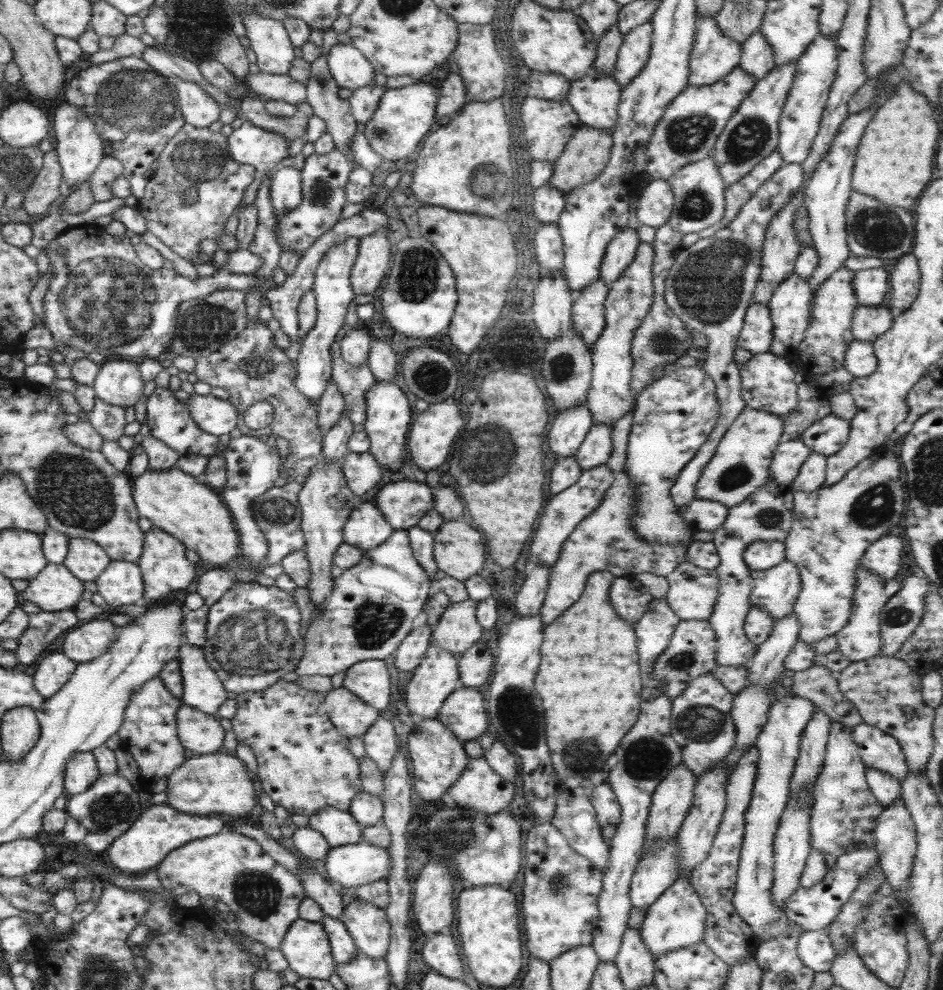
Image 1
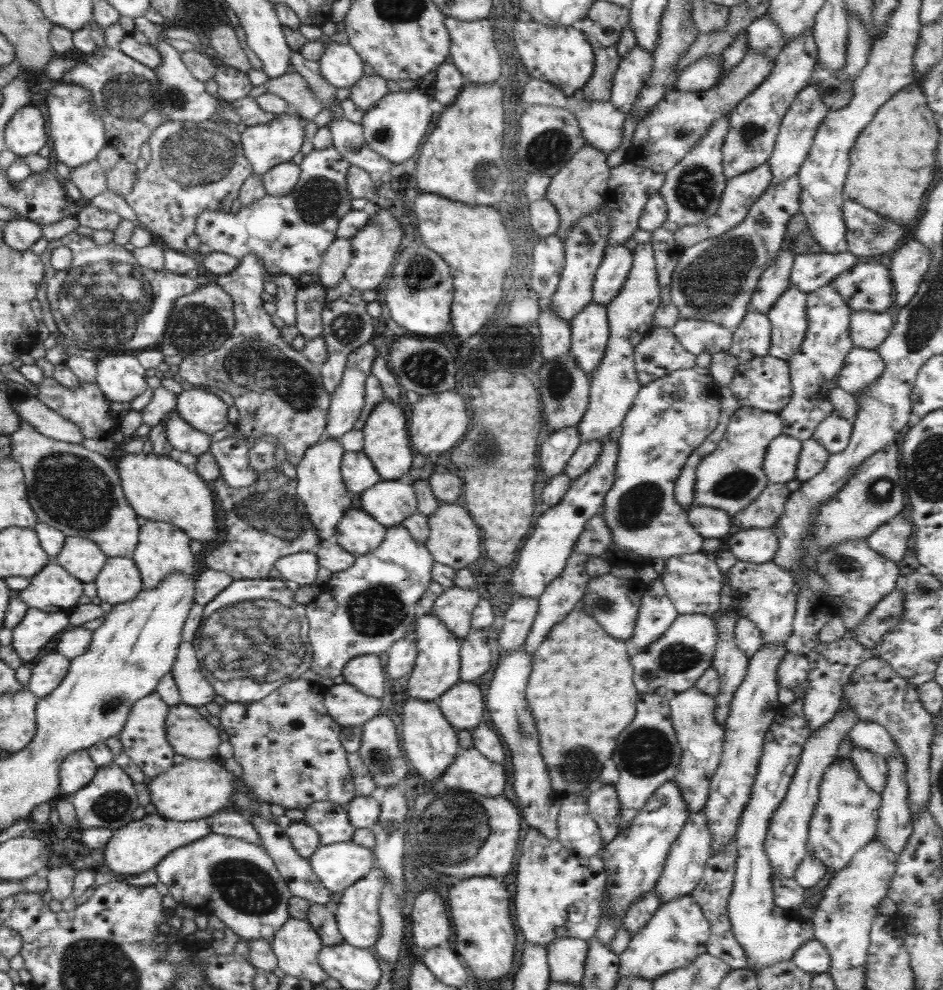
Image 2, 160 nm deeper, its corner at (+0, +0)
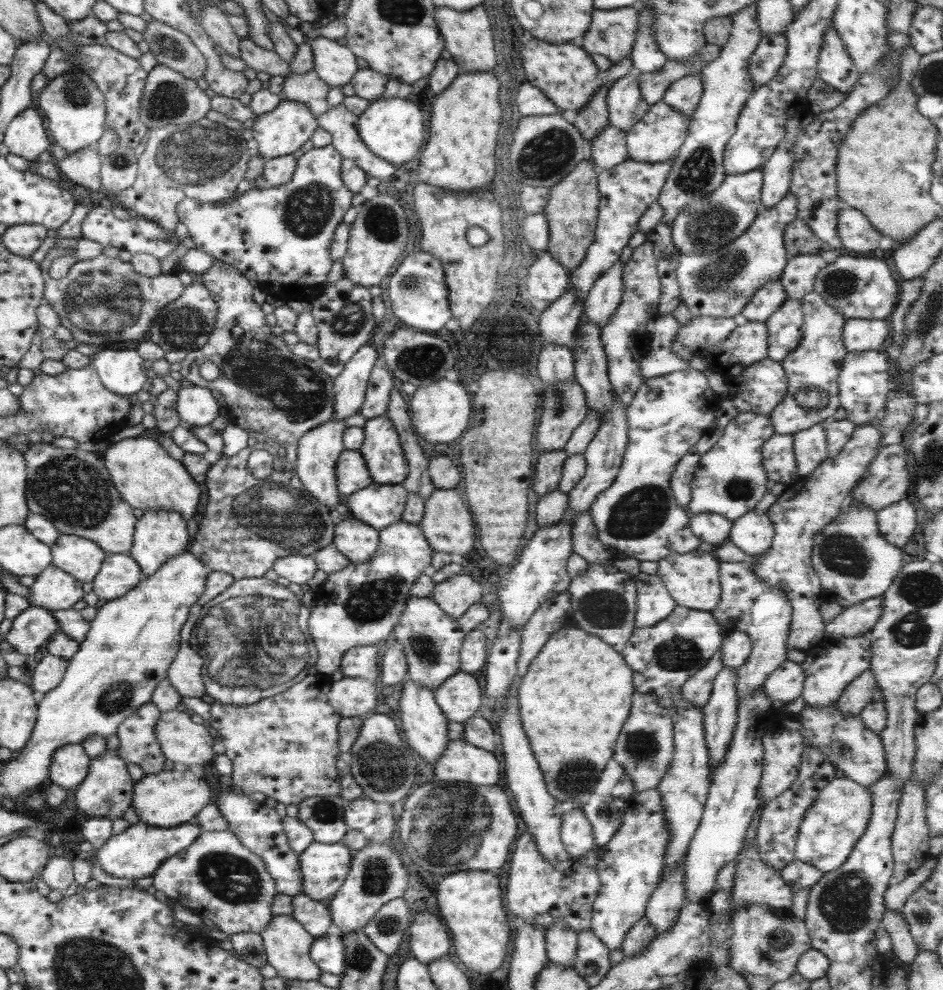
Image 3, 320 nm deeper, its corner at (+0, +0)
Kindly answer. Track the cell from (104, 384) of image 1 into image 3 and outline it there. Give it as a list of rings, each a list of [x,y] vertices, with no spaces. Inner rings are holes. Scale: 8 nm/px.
[[[107,349],[95,351],[90,364],[96,370],[101,384],[109,392],[128,397],[143,388],[146,362],[133,349]]]

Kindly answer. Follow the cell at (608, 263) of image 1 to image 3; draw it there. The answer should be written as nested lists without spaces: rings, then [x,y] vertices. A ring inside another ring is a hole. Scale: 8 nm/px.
[[[618,258],[611,268],[607,268],[607,271],[601,273],[582,302],[581,316],[599,328],[608,324],[619,306],[623,290],[621,280],[623,265]]]

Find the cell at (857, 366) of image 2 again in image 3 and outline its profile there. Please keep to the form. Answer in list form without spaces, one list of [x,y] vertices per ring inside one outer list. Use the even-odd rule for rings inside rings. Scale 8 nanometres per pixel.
[[[879,351],[847,352],[842,358],[841,368],[836,378],[838,401],[856,427],[873,421],[885,406],[888,392],[893,386],[891,354]]]

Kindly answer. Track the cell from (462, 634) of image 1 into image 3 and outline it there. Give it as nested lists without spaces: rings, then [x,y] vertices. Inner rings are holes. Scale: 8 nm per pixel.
[[[458,574],[434,584],[431,602],[457,622],[469,606],[481,601],[481,585],[467,574]]]

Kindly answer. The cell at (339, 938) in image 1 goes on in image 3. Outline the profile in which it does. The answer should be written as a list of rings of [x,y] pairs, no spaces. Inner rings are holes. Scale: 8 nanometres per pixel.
[[[299,893],[291,897],[291,916],[301,924],[301,926],[314,938],[323,936],[327,932],[327,926],[332,921],[330,917],[330,912],[327,907],[325,907],[321,902],[316,900],[311,900],[308,896],[303,893]]]

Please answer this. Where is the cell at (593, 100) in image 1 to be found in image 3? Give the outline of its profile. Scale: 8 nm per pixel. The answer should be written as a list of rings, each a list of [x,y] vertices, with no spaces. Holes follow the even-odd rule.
[[[607,124],[592,140],[589,140],[589,159],[598,170],[613,168],[616,164],[627,159],[625,133]]]

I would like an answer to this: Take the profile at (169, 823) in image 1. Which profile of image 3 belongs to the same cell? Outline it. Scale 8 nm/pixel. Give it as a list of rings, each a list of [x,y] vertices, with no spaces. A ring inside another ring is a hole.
[[[137,821],[118,834],[112,834],[96,850],[97,864],[101,870],[115,878],[137,880],[152,876],[154,870],[167,858],[187,848],[202,830],[195,822],[184,822],[167,828],[157,828]]]

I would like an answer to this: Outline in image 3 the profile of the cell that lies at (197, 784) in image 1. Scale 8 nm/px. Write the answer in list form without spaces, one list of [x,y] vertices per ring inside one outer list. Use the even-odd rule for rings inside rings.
[[[176,766],[172,770],[161,770],[136,780],[132,786],[130,806],[135,808],[135,814],[143,824],[167,828],[188,821],[192,822],[200,808],[213,802],[214,798],[211,787],[201,779],[201,774],[197,770]]]

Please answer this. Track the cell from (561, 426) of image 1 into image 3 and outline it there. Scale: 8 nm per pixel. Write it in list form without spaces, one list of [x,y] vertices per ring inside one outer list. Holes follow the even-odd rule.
[[[564,449],[540,452],[534,457],[533,482],[530,486],[538,498],[558,489],[565,457]]]

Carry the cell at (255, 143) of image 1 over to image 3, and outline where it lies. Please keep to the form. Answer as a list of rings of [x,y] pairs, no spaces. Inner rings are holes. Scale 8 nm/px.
[[[281,98],[273,110],[257,115],[250,128],[252,139],[257,142],[257,155],[263,159],[270,159],[295,152],[317,129],[317,122],[311,113],[304,104]]]

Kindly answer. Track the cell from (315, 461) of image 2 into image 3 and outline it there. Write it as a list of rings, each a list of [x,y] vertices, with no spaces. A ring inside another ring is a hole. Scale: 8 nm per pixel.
[[[333,419],[310,428],[299,437],[296,442],[296,463],[293,464],[293,471],[301,486],[315,502],[325,506],[329,512],[335,508],[339,501],[337,491],[337,479],[335,479],[335,462],[339,453],[344,449],[342,445],[342,434],[344,421]]]

